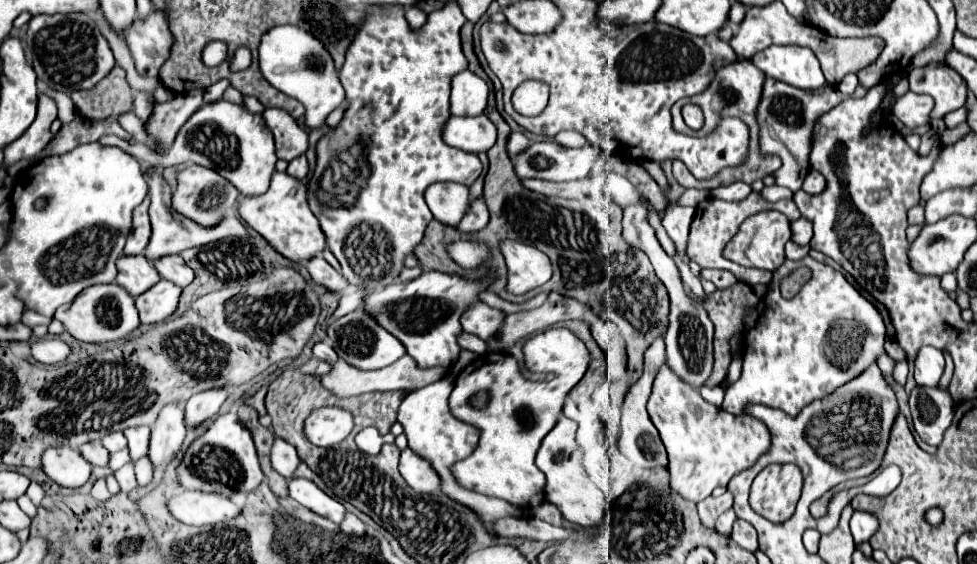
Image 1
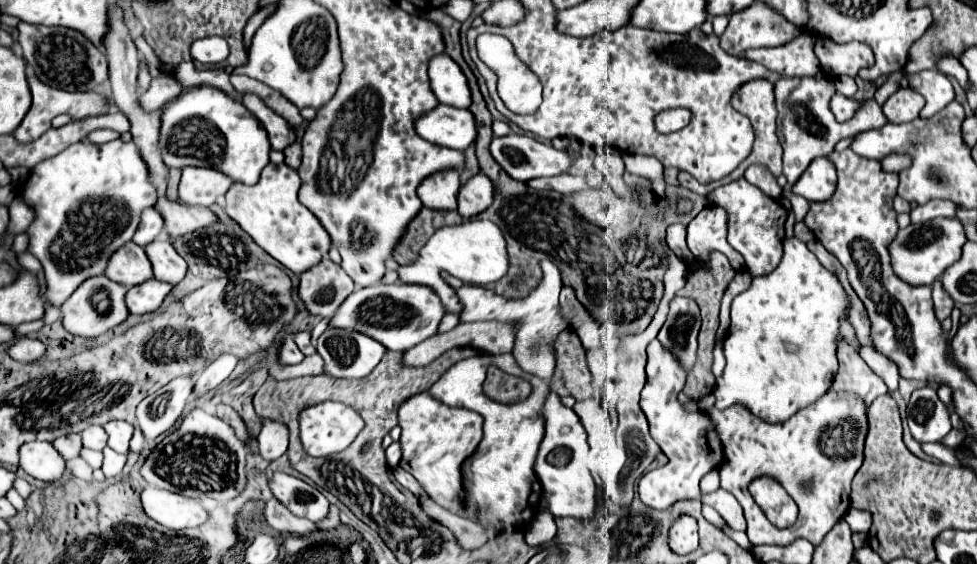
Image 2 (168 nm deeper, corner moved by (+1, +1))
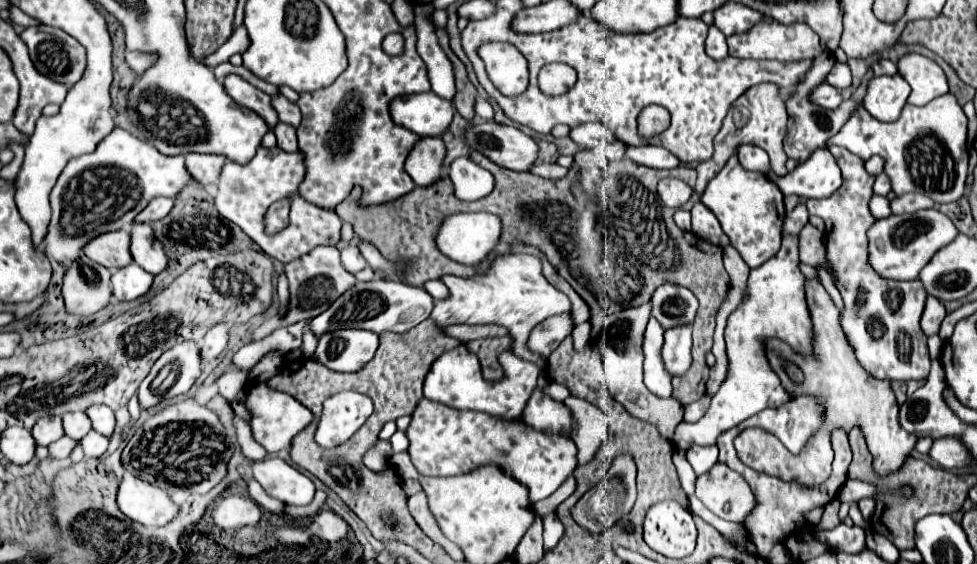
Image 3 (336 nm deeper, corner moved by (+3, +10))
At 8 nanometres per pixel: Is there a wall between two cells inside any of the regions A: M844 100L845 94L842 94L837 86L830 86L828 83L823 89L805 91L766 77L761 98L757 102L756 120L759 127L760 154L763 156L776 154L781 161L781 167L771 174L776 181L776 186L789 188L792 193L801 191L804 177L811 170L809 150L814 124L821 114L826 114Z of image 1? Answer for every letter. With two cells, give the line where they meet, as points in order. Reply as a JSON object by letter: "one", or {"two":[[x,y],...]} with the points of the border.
{"A":"one"}

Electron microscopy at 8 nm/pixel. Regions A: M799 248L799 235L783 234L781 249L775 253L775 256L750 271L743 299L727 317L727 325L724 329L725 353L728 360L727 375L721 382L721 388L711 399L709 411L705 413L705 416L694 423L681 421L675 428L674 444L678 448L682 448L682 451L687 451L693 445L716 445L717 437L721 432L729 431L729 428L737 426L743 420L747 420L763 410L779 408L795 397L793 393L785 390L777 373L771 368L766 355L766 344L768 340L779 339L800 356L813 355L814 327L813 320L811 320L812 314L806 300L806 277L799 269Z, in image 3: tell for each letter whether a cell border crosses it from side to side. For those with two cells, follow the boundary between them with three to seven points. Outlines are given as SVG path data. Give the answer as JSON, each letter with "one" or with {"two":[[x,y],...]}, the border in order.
{"A":"one"}

